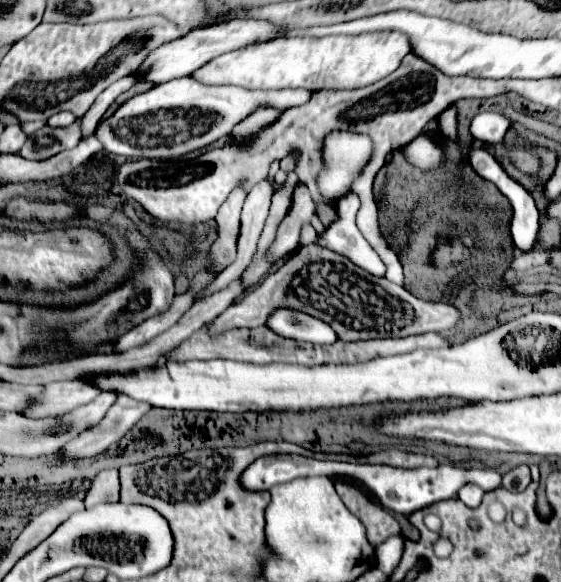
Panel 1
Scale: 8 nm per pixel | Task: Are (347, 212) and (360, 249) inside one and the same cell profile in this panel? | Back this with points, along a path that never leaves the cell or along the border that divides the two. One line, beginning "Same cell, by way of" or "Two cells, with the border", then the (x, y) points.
Same cell, by way of (356, 235)

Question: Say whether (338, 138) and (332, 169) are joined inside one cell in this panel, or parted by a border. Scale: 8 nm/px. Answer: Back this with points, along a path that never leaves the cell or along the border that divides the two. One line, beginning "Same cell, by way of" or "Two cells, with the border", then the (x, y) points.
Same cell, by way of (336, 154)

